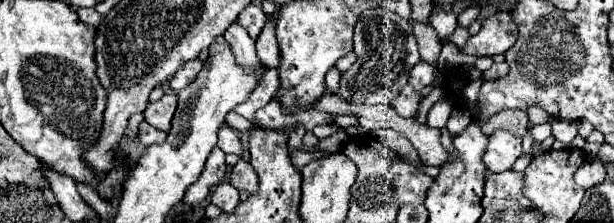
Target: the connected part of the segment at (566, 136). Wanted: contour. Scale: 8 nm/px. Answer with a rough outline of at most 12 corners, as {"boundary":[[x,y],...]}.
{"boundary":[[552,120],[552,134],[564,146],[578,136],[576,122]]}

